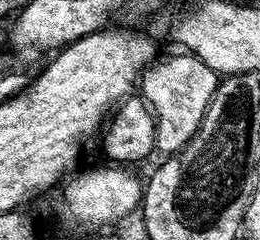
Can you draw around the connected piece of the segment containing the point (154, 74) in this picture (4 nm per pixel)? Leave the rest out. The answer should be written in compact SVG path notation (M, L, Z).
M186 52L178 53L172 58L160 57L141 75L141 97L154 114L155 141L158 153L163 156L177 154L193 132L197 132L205 108L209 108L209 100L213 100L213 92L221 81L220 75L200 58Z

